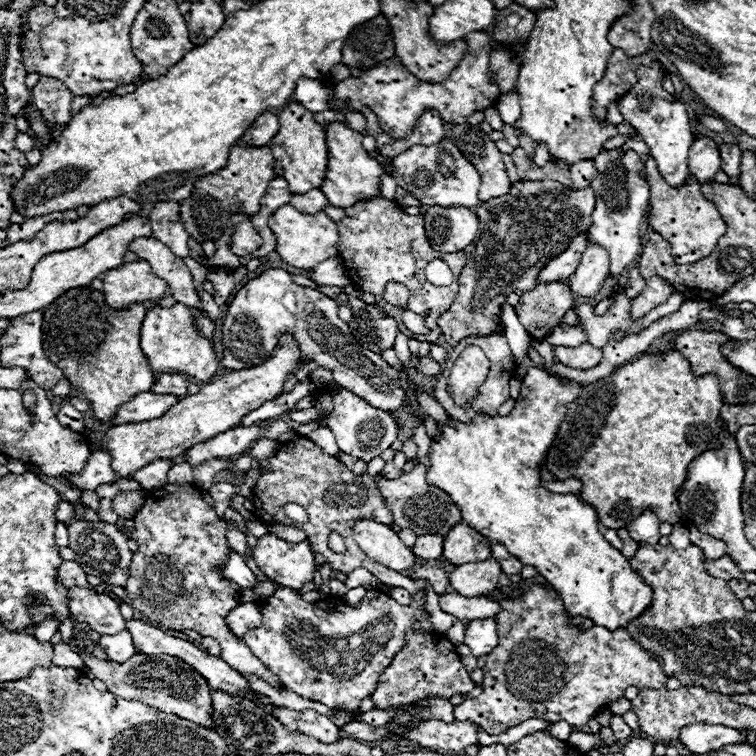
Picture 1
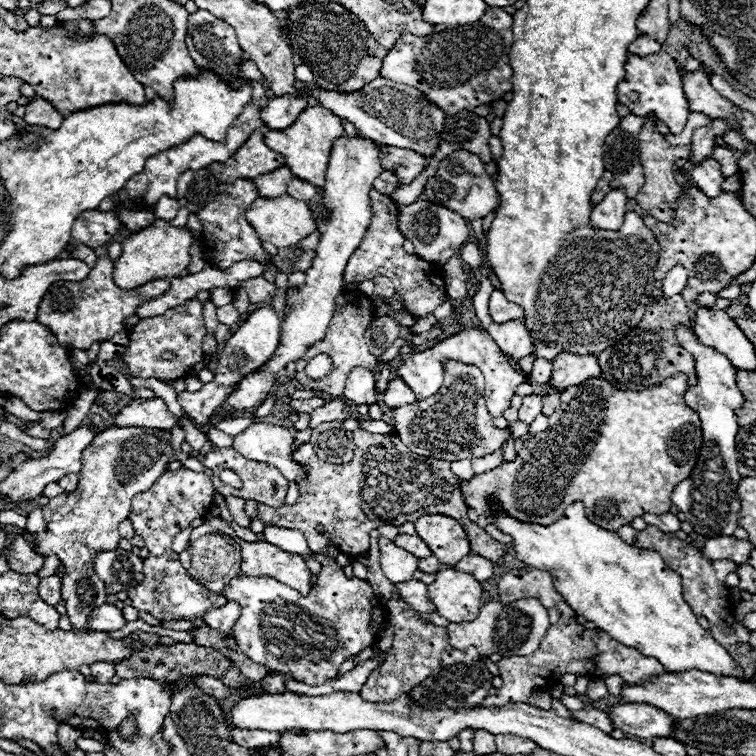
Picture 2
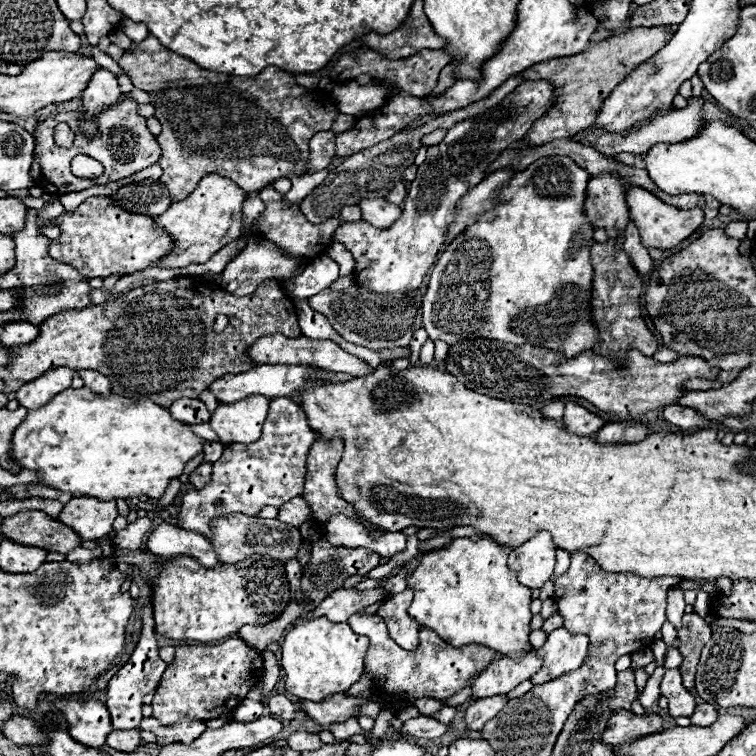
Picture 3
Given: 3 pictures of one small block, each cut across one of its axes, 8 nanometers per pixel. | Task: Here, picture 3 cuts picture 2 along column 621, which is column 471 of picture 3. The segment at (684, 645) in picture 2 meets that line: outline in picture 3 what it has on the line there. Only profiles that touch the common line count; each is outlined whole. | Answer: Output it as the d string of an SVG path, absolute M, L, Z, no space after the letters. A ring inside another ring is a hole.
M492 536L470 540L470 538L454 538L450 546L440 550L426 552L414 572L408 574L408 588L414 592L414 600L408 608L410 618L414 618L420 626L434 630L444 642L450 646L462 644L484 644L504 656L520 658L528 648L530 634L530 588L518 582L518 576L508 566L510 548L496 542Z

